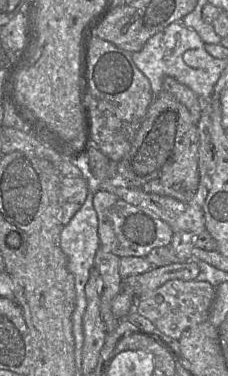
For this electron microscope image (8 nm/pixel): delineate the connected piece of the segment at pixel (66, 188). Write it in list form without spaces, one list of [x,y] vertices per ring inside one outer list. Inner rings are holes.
[[[62,177],[60,188],[60,212],[59,221],[63,226],[67,225],[76,212],[84,204],[89,192],[89,184],[86,178]]]

